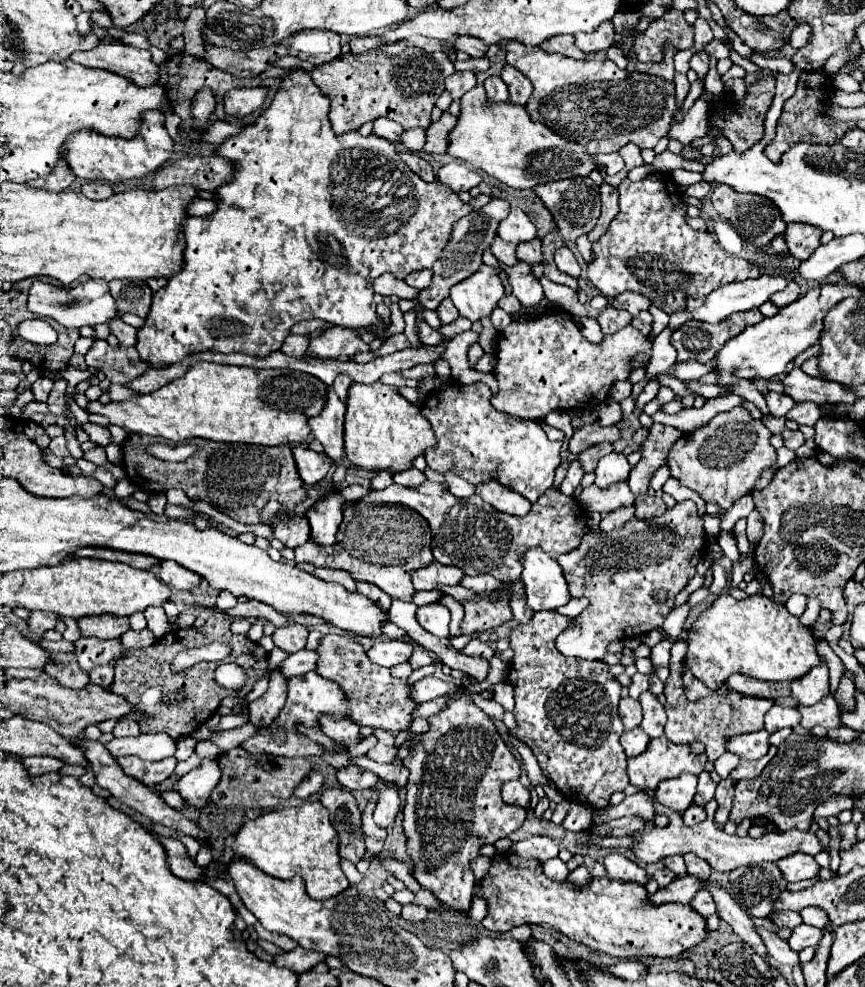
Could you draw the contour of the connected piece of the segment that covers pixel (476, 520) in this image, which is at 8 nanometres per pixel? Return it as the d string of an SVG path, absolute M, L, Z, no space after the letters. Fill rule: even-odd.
M423 481L415 489L407 489L401 485L389 485L383 491L371 491L365 503L397 503L405 505L429 523L433 531L431 537L431 553L441 565L455 565L463 569L465 575L481 575L489 573L497 581L519 581L521 579L521 555L529 547L541 547L551 559L575 549L583 535L587 533L587 513L579 509L579 503L573 497L565 497L559 489L547 491L539 501L531 505L531 511L523 517L507 515L495 511L491 505L481 501L477 495L471 497L455 497L441 483Z

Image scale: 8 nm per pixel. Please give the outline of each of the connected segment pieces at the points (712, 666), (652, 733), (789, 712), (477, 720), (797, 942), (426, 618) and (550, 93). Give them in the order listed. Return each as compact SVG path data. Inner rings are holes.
M725 591L687 629L687 653L681 661L681 673L689 669L711 691L723 685L733 673L761 681L791 683L819 665L821 657L815 651L815 641L811 629L803 627L785 605L761 593L737 601Z
M645 691L641 697L641 707L643 707L643 723L641 723L641 729L653 739L653 737L659 737L659 719L665 719L665 709L663 705L657 701L657 697L651 693L651 691Z
M773 705L765 715L765 731L775 733L783 727L795 727L799 723L799 711L793 707L779 707Z
M459 697L451 699L447 707L429 721L429 731L421 735L419 741L409 739L409 755L403 765L409 769L407 801L403 829L407 835L407 851L413 859L413 877L423 889L429 889L441 903L459 913L469 913L475 879L469 869L469 861L477 857L477 851L485 843L495 843L497 839L513 833L525 821L527 813L523 807L507 805L501 799L501 785L511 779L519 779L521 767L505 741L499 737L493 719L485 715L471 699Z
M799 925L793 929L793 935L787 939L787 943L793 951L801 951L809 945L815 947L819 943L819 939L821 939L821 929L809 927L809 925Z
M441 603L423 605L417 609L415 617L419 619L419 625L425 627L435 637L449 637L449 609Z
M509 41L505 61L507 65L517 67L533 83L533 95L525 105L531 119L583 145L589 153L613 153L627 143L635 143L639 149L653 149L669 131L669 113L675 113L677 109L673 81L619 69L607 59L605 51L575 61L559 53L545 53L539 47Z

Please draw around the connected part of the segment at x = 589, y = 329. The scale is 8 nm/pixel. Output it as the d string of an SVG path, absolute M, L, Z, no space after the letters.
M575 317L575 321L577 321L577 325L579 325L579 329L581 329L581 333L587 341L591 341L591 343L601 343L603 341L603 333L597 325L597 319L593 319L593 317Z

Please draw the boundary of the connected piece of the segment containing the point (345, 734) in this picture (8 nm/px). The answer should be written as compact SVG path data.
M329 715L319 717L319 729L337 743L355 745L359 743L359 725L351 719L331 719Z

